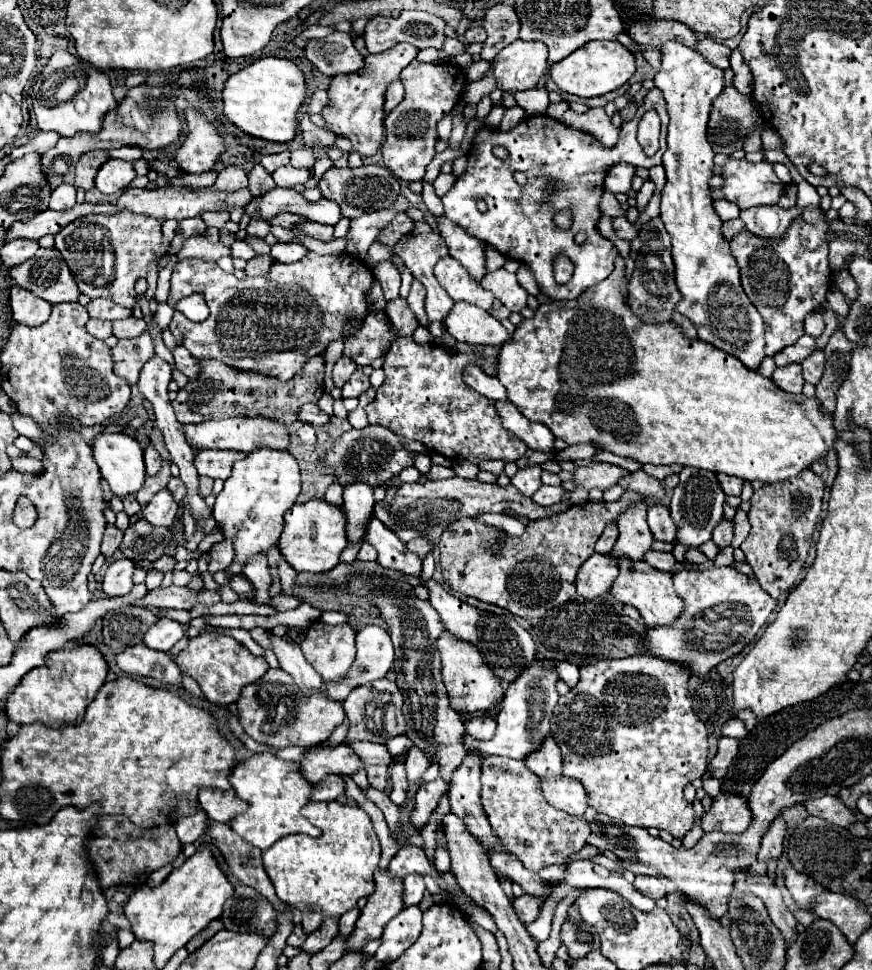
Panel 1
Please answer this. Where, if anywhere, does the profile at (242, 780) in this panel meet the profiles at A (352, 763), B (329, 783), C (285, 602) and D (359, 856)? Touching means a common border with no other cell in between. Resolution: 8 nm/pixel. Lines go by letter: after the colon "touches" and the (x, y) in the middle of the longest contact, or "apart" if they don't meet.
A: touches (301, 775)
B: touches (309, 793)
C: apart
D: touches (300, 833)

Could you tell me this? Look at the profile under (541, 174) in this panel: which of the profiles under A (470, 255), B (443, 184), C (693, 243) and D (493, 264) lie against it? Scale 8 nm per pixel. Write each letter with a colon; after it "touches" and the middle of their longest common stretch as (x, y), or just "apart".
A: touches (463, 228)
B: touches (449, 188)
C: touches (668, 121)
D: touches (495, 248)

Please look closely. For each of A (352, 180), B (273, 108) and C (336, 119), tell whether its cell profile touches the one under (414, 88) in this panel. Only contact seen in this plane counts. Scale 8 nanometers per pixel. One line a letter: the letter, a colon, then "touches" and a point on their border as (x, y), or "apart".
A: touches (390, 171)
B: apart
C: touches (384, 131)

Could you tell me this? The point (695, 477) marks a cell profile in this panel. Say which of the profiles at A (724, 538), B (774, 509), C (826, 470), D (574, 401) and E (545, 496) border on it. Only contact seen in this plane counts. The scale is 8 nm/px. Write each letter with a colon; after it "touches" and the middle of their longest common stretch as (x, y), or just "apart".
A: touches (714, 527)
B: apart
C: apart
D: touches (700, 468)
E: apart

